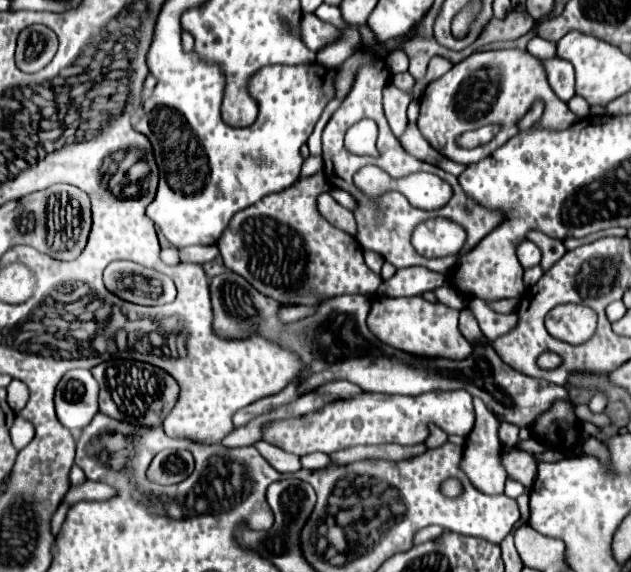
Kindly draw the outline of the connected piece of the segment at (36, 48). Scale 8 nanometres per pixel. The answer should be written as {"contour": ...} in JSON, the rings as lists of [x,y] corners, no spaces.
{"contour":[[[28,26],[18,36],[16,66],[22,72],[38,72],[54,58],[56,48],[58,38],[48,26]]]}

